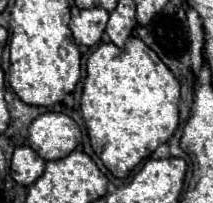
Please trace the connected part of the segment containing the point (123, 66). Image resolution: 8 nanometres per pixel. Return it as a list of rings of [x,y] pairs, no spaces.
[[[130,38],[130,50],[118,48],[110,42],[100,44],[86,66],[86,82],[82,92],[82,118],[88,128],[90,144],[102,164],[116,176],[126,178],[142,160],[148,160],[152,152],[166,144],[180,126],[180,84],[170,68],[150,50],[140,38]]]

